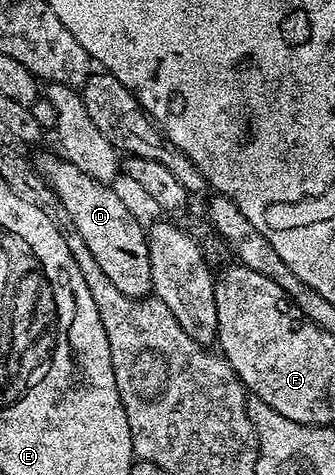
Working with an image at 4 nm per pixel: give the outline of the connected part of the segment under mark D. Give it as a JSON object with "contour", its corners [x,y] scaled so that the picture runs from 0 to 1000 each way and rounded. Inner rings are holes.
{"contour":[[[164,322],[119,326],[110,337],[116,371],[140,383],[143,398],[170,411],[206,461],[218,461],[218,478],[230,495],[254,503],[254,520],[266,520],[278,545],[290,545],[290,562],[313,571],[313,587],[325,587],[325,596],[337,596],[361,621],[418,629],[442,623],[454,615],[454,600],[433,474],[391,451],[388,436],[331,400],[322,383],[254,368],[242,352],[218,352],[197,331]]]}

